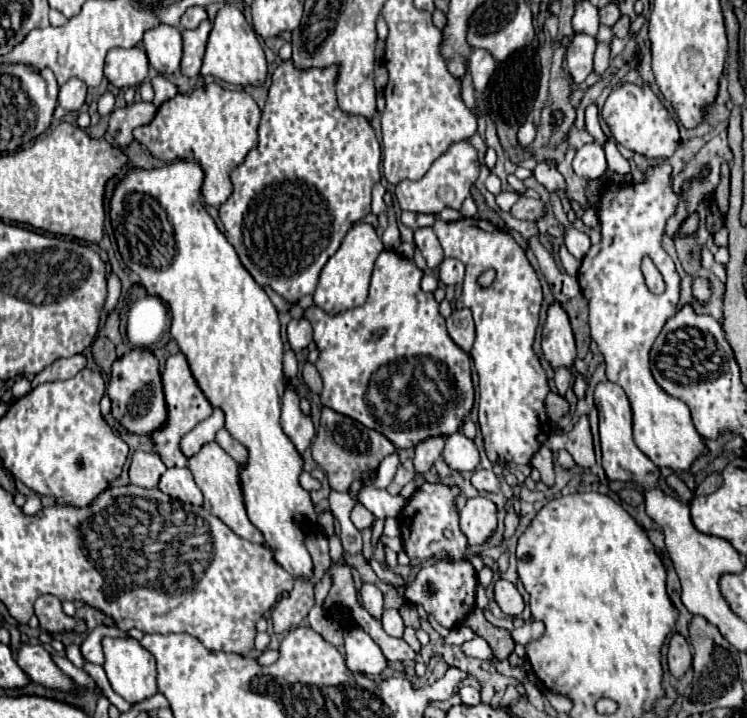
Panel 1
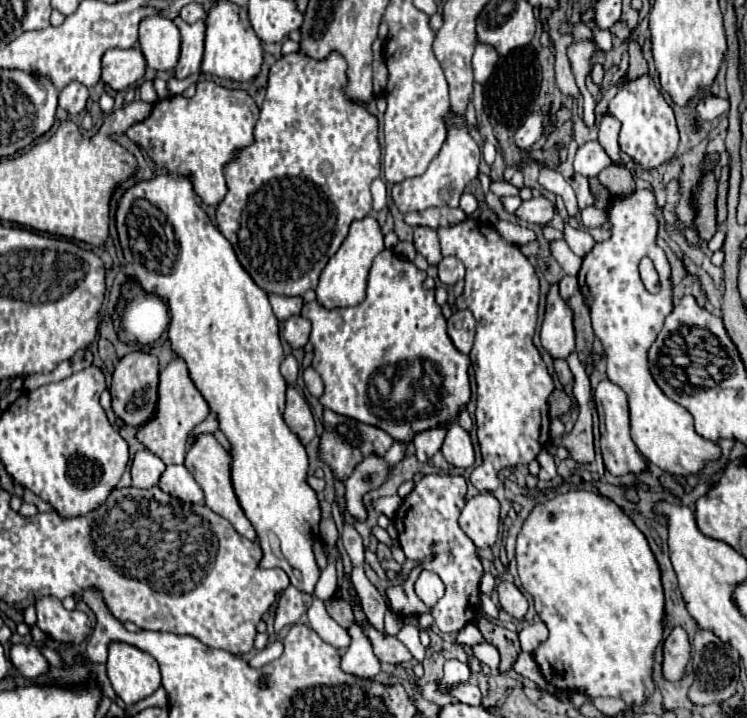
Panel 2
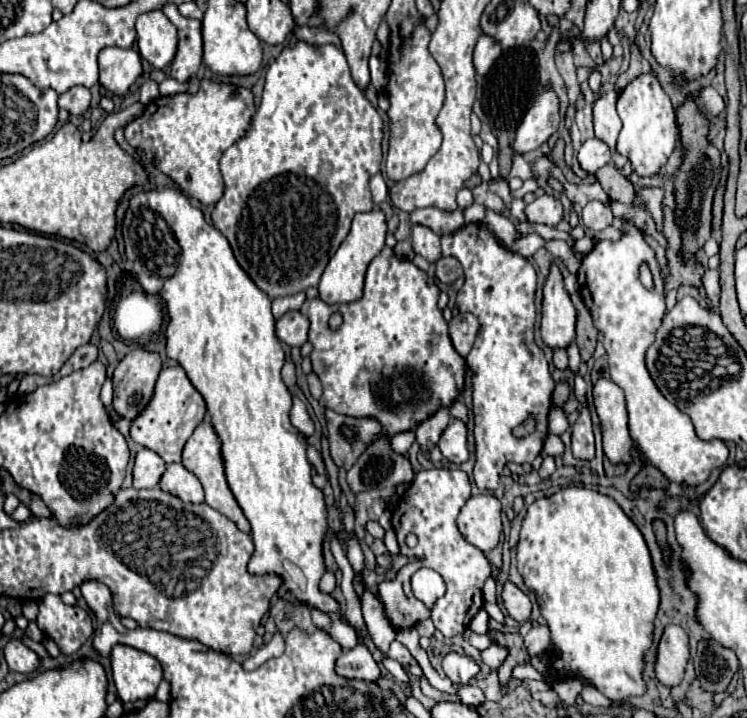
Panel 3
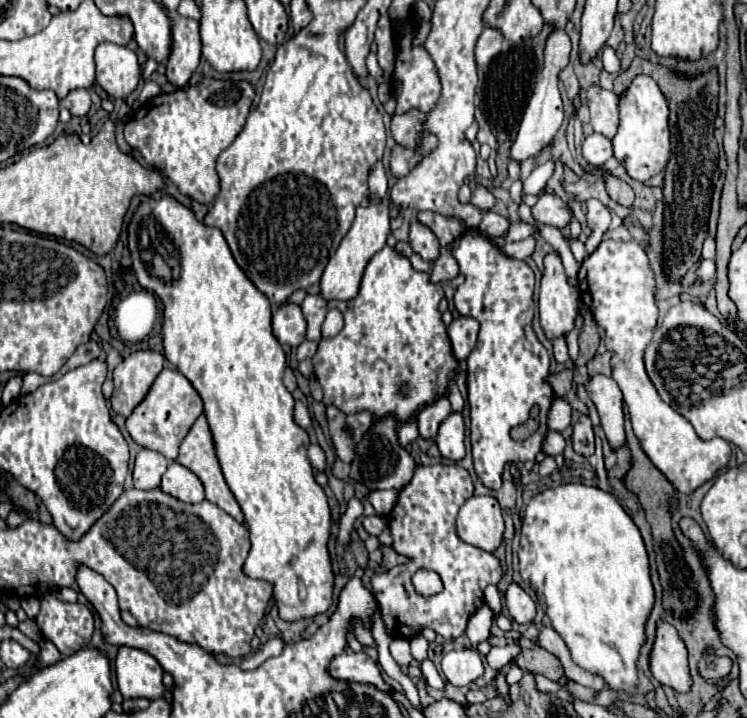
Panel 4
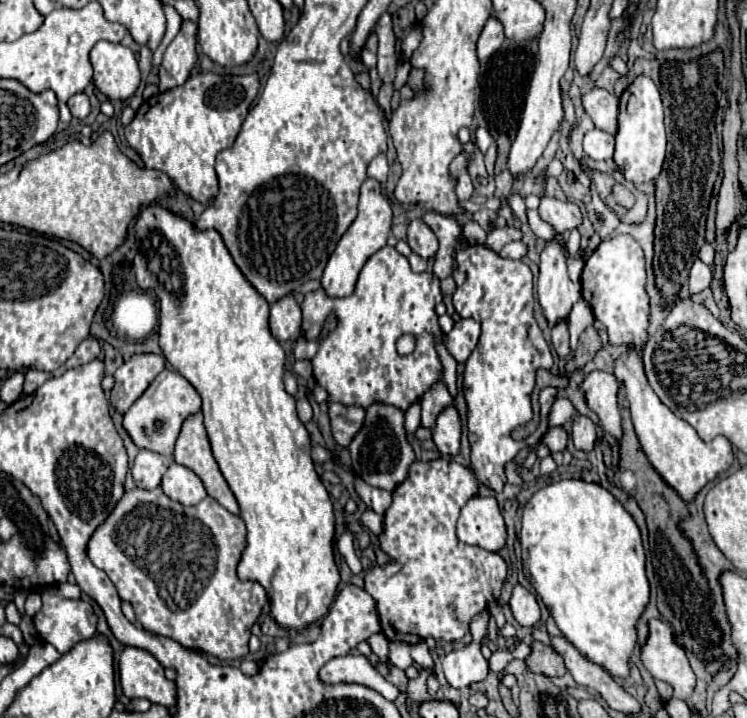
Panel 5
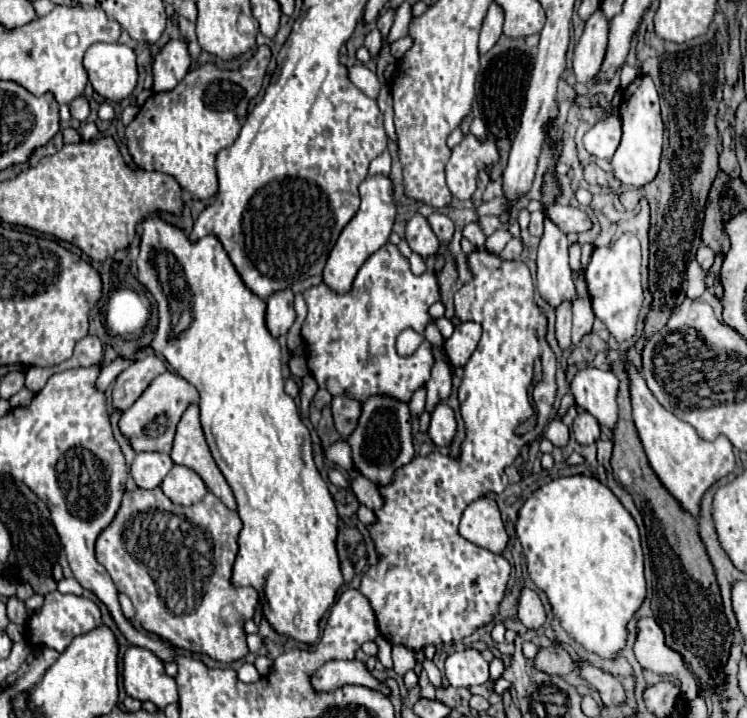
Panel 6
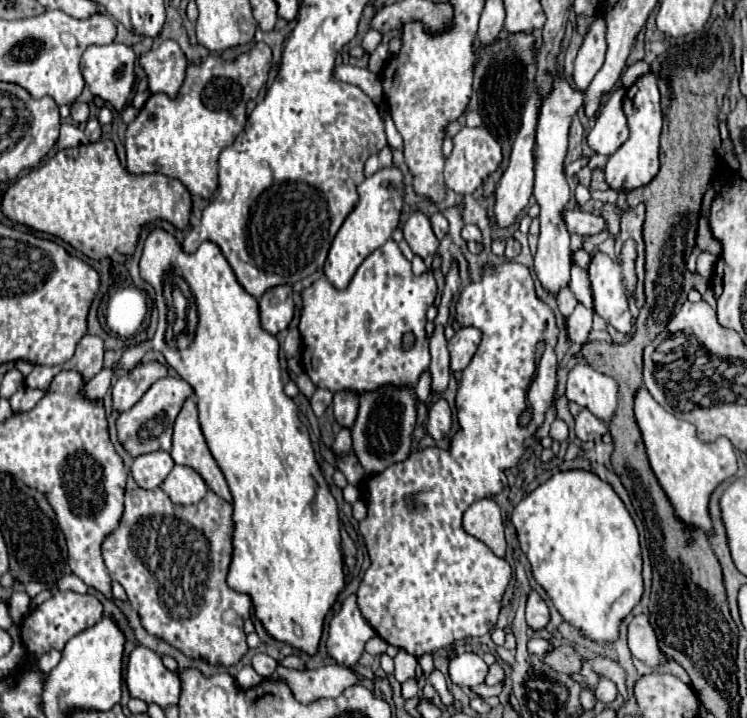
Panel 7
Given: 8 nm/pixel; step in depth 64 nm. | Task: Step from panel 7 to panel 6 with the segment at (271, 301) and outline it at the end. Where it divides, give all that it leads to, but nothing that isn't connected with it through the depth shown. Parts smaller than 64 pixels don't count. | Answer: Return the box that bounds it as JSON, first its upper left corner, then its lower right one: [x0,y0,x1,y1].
[266,290,296,338]

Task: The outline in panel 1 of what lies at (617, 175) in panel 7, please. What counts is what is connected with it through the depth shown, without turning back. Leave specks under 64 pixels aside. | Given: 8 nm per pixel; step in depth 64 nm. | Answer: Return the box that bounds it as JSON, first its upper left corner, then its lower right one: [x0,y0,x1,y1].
[602,82,680,158]

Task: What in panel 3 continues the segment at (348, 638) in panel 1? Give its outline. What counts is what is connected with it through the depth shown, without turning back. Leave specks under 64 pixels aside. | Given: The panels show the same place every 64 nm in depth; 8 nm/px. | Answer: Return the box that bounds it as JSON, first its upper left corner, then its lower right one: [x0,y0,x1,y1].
[336,642,380,682]

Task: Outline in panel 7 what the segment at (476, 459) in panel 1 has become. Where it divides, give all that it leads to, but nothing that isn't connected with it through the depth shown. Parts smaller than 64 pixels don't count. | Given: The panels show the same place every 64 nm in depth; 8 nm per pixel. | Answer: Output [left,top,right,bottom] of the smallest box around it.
[426,398,452,440]

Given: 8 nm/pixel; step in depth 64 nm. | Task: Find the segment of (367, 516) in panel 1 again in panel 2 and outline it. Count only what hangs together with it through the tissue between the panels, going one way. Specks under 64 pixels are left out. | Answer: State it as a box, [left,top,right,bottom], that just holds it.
[346,456,390,522]

